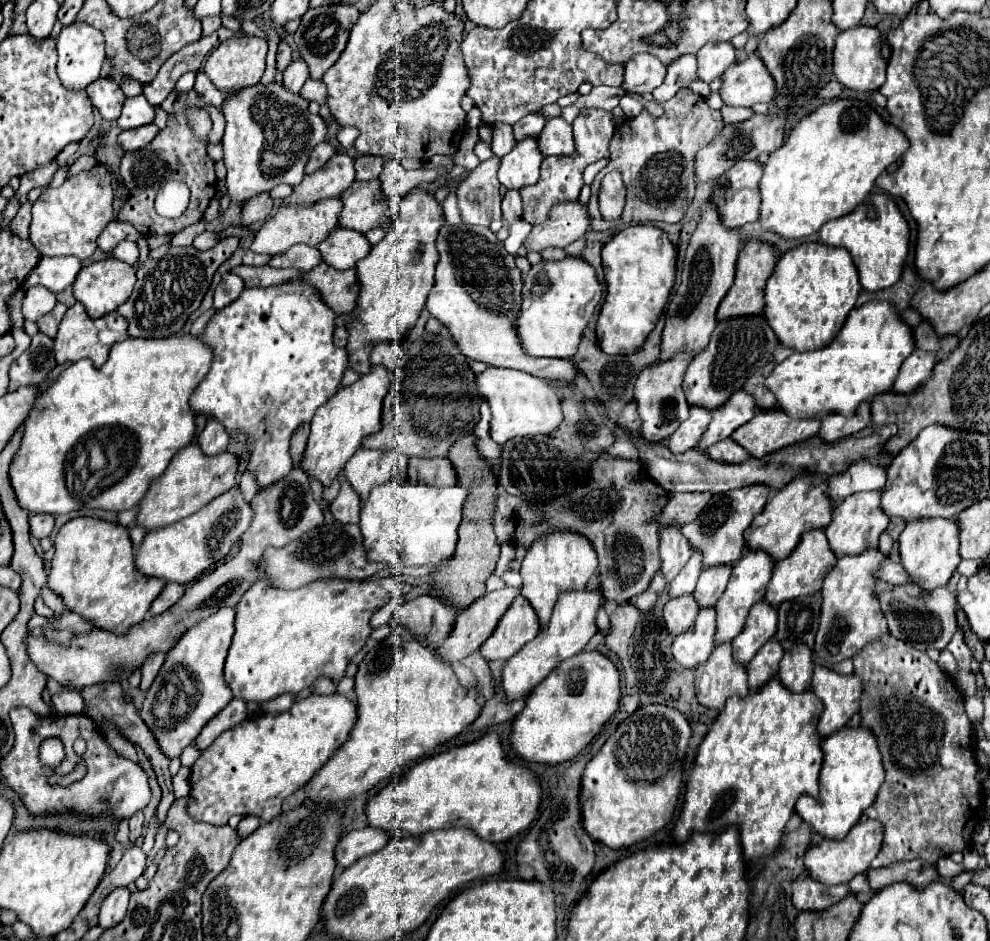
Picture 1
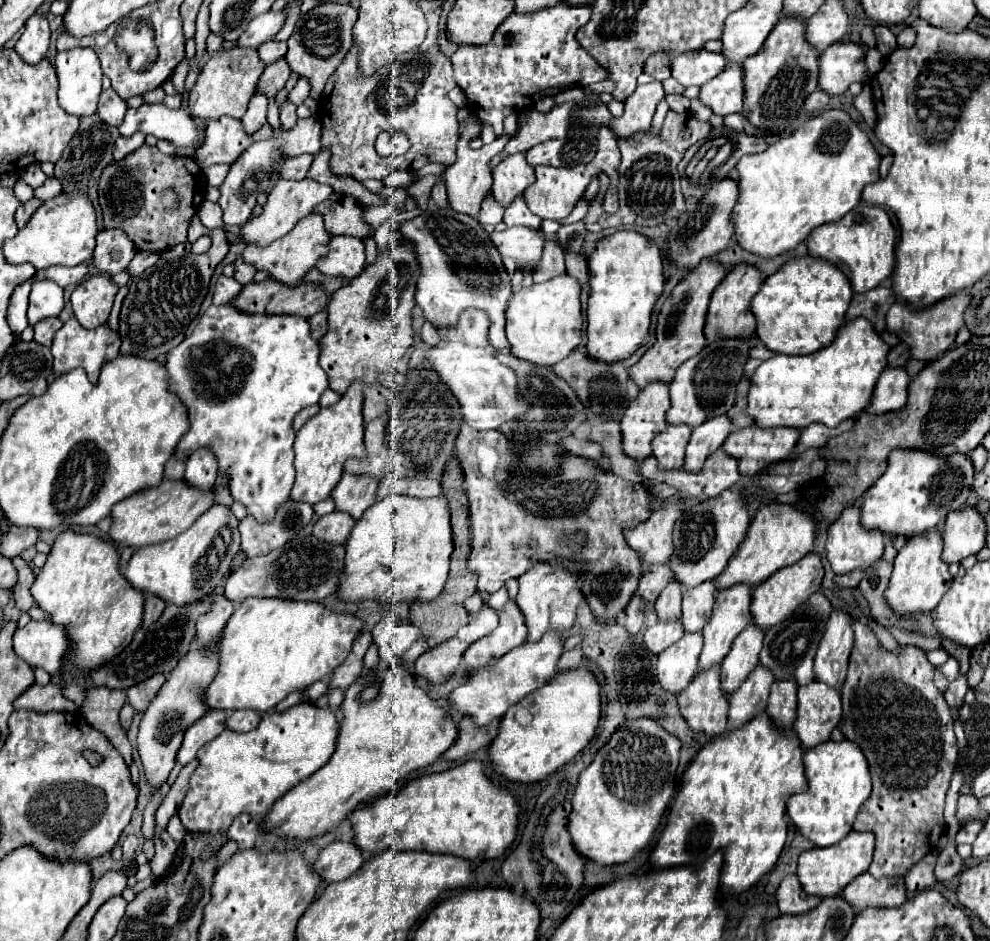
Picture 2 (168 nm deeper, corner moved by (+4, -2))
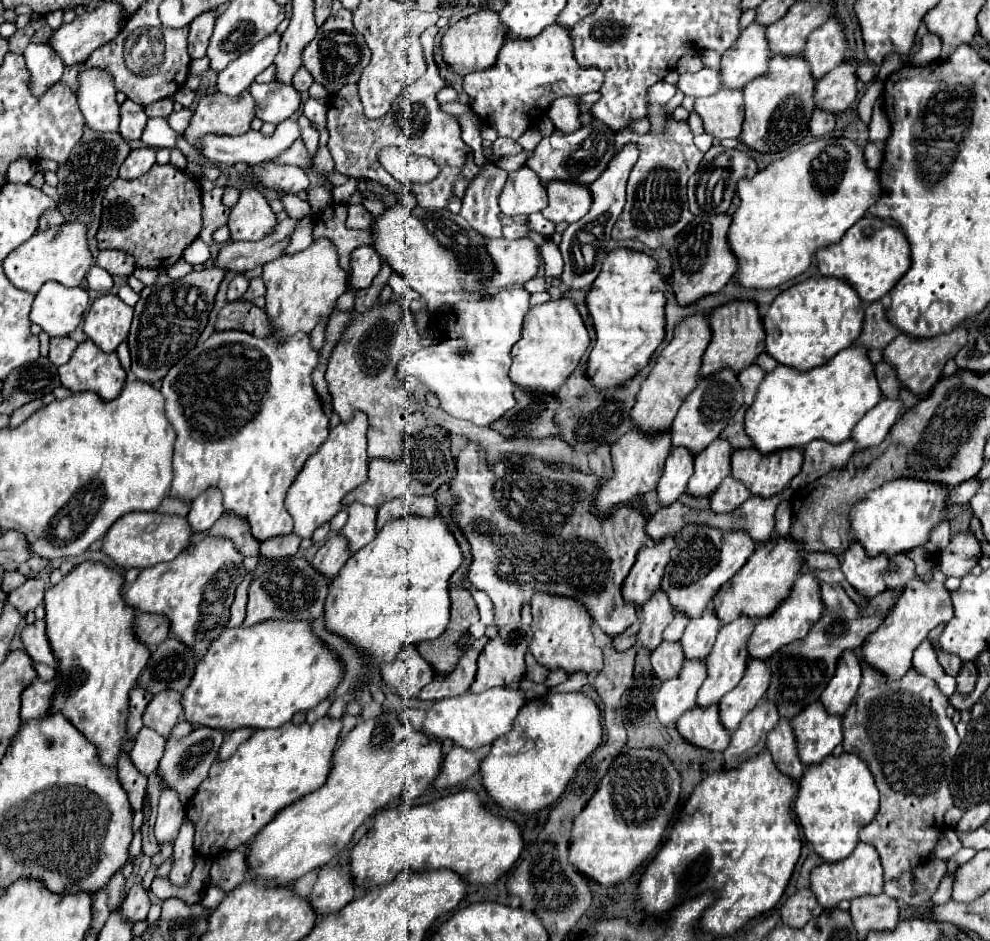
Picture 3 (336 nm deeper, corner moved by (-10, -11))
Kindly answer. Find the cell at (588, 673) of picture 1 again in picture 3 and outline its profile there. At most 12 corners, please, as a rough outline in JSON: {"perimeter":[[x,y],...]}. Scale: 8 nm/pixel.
{"perimeter":[[581,693],[529,701],[481,763],[503,809],[539,811],[601,745]]}

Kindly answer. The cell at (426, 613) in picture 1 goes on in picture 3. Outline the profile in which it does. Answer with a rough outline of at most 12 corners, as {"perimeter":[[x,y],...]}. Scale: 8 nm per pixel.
{"perimeter":[[405,645],[381,677],[403,699],[415,697],[435,671]]}

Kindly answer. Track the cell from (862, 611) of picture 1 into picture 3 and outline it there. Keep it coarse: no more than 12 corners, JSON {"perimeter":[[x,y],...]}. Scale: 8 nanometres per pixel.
{"perimeter":[[853,651],[839,657],[821,693],[829,713],[845,713],[859,689],[861,667]]}

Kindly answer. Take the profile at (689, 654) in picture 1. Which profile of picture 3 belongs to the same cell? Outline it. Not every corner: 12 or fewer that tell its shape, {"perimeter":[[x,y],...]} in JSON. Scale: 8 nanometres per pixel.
{"perimeter":[[685,659],[681,675],[655,695],[657,717],[675,723],[697,703],[705,663]]}

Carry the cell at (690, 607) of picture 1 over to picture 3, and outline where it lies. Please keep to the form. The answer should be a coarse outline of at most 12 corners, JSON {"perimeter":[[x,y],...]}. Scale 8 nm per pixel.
{"perimeter":[[661,641],[651,653],[653,671],[663,681],[679,675],[683,647]]}

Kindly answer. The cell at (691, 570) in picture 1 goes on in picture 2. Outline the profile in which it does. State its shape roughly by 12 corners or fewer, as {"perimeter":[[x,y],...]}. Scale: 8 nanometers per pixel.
{"perimeter":[[671,582],[655,604],[659,620],[681,618],[683,586]]}

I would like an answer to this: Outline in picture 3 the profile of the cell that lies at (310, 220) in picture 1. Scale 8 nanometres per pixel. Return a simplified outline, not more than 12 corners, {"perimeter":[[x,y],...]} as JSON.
{"perimeter":[[335,245],[265,263],[279,337],[311,333],[347,291]]}

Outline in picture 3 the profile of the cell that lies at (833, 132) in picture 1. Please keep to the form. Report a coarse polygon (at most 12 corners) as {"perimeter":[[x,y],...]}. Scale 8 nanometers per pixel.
{"perimeter":[[827,135],[737,183],[743,287],[801,275],[879,199]]}

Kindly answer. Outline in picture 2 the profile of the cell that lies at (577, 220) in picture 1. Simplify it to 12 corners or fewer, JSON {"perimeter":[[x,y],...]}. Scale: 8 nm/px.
{"perimeter":[[511,226],[489,238],[501,256],[525,266],[541,260],[539,230]]}

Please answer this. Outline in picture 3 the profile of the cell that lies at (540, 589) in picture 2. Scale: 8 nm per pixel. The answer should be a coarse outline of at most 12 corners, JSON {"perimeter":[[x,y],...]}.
{"perimeter":[[535,593],[535,659],[567,673],[601,671],[587,607]]}

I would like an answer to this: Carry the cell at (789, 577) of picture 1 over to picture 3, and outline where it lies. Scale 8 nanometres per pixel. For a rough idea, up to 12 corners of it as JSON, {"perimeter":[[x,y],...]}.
{"perimeter":[[807,571],[771,615],[757,621],[749,657],[769,659],[803,639],[821,613]]}

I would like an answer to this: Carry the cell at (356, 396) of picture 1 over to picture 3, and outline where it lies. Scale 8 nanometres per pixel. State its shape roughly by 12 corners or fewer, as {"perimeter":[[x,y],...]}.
{"perimeter":[[367,415],[333,427],[289,487],[311,537],[367,481]]}

